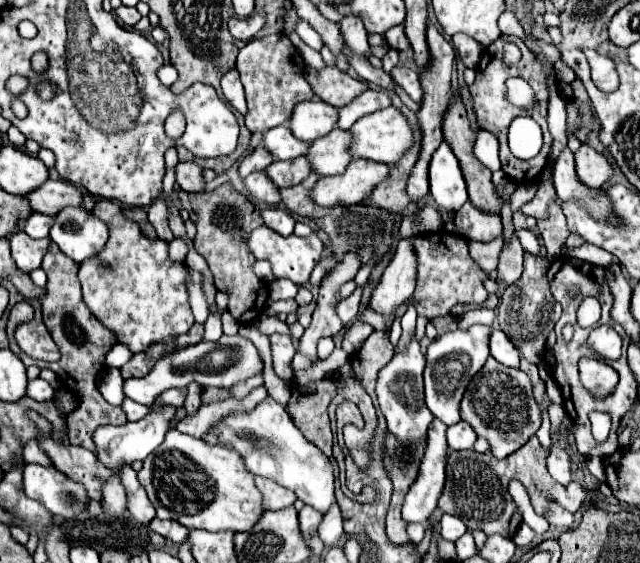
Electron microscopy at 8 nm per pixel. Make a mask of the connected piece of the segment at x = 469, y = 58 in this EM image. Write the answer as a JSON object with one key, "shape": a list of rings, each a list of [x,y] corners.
{"shape":[[[456,33],[456,35],[452,37],[452,43],[454,43],[458,55],[462,57],[464,65],[470,67],[470,69],[474,69],[474,67],[478,65],[478,61],[480,61],[482,45],[480,45],[478,41],[474,41],[472,37],[464,35],[464,33]]]}

